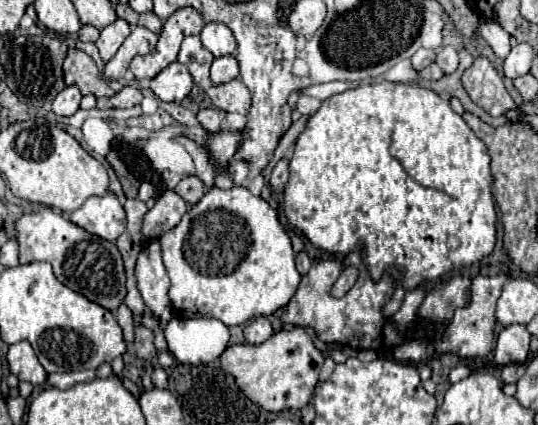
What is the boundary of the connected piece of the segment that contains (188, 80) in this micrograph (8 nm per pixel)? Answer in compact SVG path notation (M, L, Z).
M173 62L151 80L151 90L157 96L189 96L193 90L193 78L185 64Z

